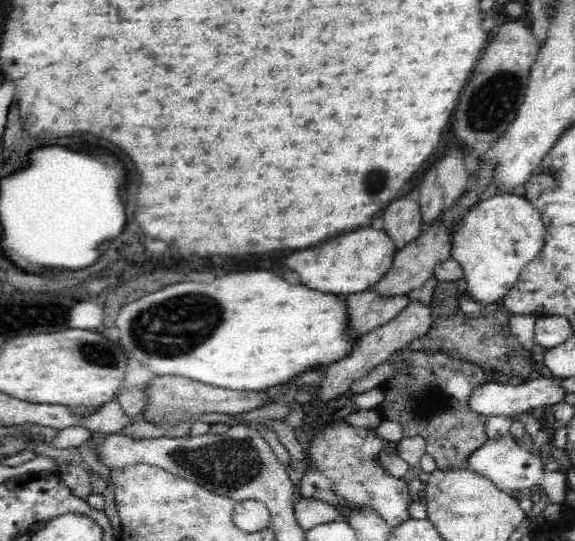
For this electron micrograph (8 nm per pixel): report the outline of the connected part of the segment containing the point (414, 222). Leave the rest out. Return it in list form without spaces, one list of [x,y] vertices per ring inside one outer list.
[[[415,194],[393,201],[383,213],[382,231],[393,242],[395,252],[415,242],[422,232],[421,212]]]

